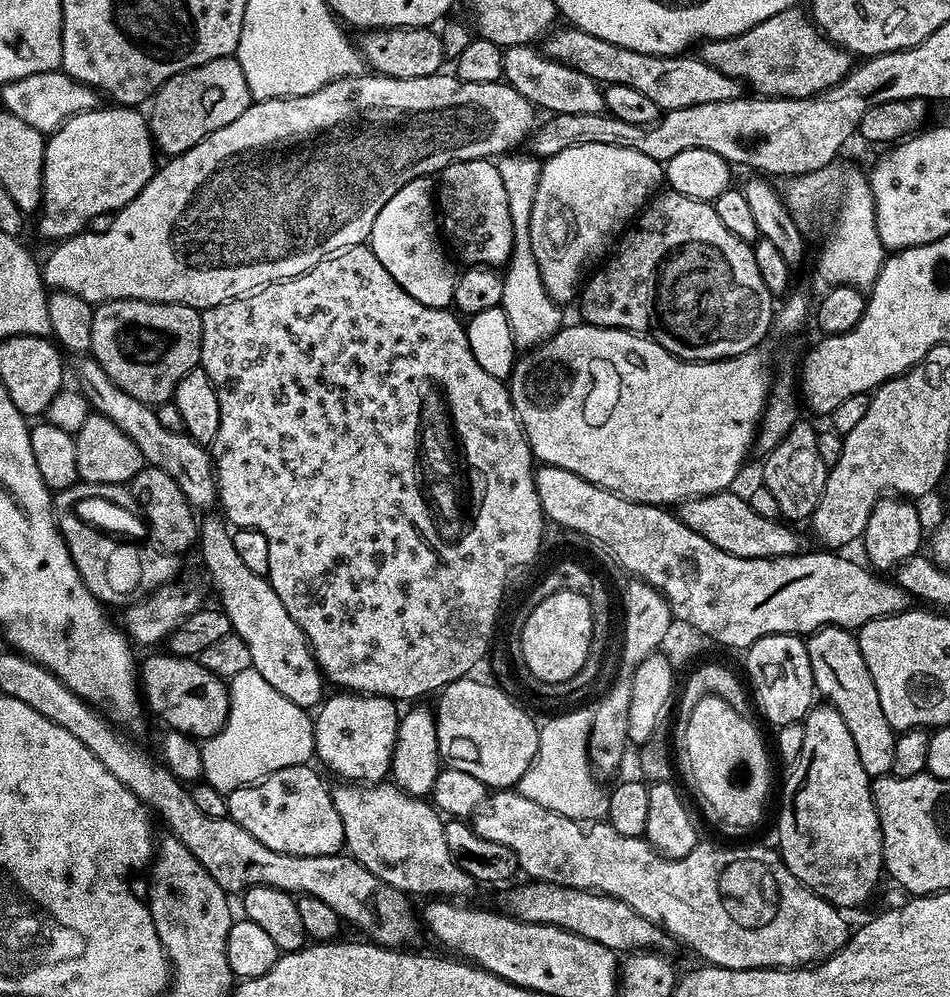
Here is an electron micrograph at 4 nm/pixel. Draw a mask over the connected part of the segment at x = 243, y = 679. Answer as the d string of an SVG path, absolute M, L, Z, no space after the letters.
M252 667L242 670L242 674L228 684L228 721L218 734L207 737L200 744L203 779L227 794L286 766L308 764L316 746L312 737L313 723L313 717L305 709L290 702L290 698L282 698L262 674Z

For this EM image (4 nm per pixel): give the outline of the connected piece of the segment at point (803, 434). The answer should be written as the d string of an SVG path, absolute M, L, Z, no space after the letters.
M804 420L797 421L764 458L762 484L776 497L781 517L790 522L809 519L825 490L827 468L818 455L816 433Z

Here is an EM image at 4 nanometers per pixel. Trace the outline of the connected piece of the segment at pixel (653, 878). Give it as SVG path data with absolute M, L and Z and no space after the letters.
M520 790L493 791L485 799L479 812L471 817L470 823L473 830L482 838L486 838L490 842L498 842L502 846L514 850L519 871L528 875L525 877L542 884L557 884L586 892L600 892L604 896L618 898L622 902L626 902L626 906L630 906L638 914L642 914L642 918L646 918L657 924L659 928L664 929L673 941L681 940L690 951L697 952L704 959L701 961L708 966L718 968L802 968L818 964L821 960L829 960L835 952L842 950L842 946L850 935L850 927L848 928L847 922L844 921L845 913L828 900L822 899L817 892L811 892L798 878L794 878L794 874L790 874L790 870L784 865L780 853L775 847L763 848L760 844L752 844L749 848L719 848L716 844L700 842L697 843L694 850L690 850L690 854L684 856L683 860L671 860L668 856L660 855L647 840L639 836L618 834L618 830L614 830L606 822L585 822L564 817L554 810L548 810L546 806L538 806L538 802L526 798L523 791Z

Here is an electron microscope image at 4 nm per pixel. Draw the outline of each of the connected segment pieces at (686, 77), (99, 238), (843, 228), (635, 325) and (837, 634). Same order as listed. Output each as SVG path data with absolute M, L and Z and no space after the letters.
M564 26L561 32L555 32L543 41L542 51L545 56L549 56L551 60L565 61L601 86L617 84L639 90L646 94L646 98L651 98L661 110L702 106L702 102L726 102L742 94L740 81L714 70L714 66L706 66L706 62L692 54L642 54L638 50L626 50L626 46L618 46L614 42L606 42L594 34L583 32L579 26Z
M365 74L362 76L343 76L334 82L330 82L326 86L322 86L318 90L314 90L314 94L306 94L305 96L283 96L277 100L257 100L242 114L238 114L238 118L234 118L234 122L230 122L230 126L222 126L222 130L214 130L214 134L210 134L206 138L202 138L202 142L198 142L194 146L190 146L190 150L186 150L180 156L173 156L167 162L161 163L156 171L152 173L150 182L146 182L146 186L142 186L142 190L134 197L130 203L119 212L115 213L112 218L110 230L105 232L94 232L91 230L85 231L79 236L69 236L67 240L57 243L56 248L48 256L48 261L43 261L42 273L45 285L49 289L57 292L69 292L70 294L78 294L78 298L82 298L86 303L99 306L106 304L110 300L157 300L159 304L185 304L197 310L213 308L219 304L225 304L228 300L236 300L239 296L247 296L257 292L259 288L265 288L268 284L273 284L279 280L289 280L298 274L302 274L306 270L310 270L314 266L318 266L318 262L322 262L328 256L334 256L338 252L345 252L348 248L359 248L371 237L372 227L374 226L374 218L378 218L378 214L382 211L382 206L386 206L386 202L390 202L390 198L394 198L394 194L398 194L398 190L402 190L402 186L406 186L406 182L410 182L419 176L431 177L433 174L438 174L448 164L453 164L459 160L487 160L489 158L499 158L509 150L516 148L525 143L528 137L536 130L538 123L538 109L535 104L532 104L526 98L522 98L522 94L518 94L518 90L514 90L507 82L499 84L487 84L486 82L462 82L454 74L437 74L427 76L426 78L390 78L389 76L381 76L379 74Z
M833 162L822 170L811 172L805 176L797 176L786 191L786 203L793 213L812 212L823 204L836 203L836 217L832 220L832 229L820 248L820 257L816 260L816 268L825 280L825 285L835 286L849 284L861 290L871 289L873 282L886 259L886 249L878 238L876 215L874 214L874 198L867 175L859 172L852 164Z
M671 190L661 191L637 215L631 227L619 237L611 255L587 277L578 296L580 312L584 315L581 316L583 323L602 326L603 328L621 328L627 332L638 332L642 336L647 336L649 340L658 342L667 352L680 357L682 360L697 362L729 360L731 356L741 356L744 352L751 352L760 346L764 340L764 335L768 331L771 333L774 328L774 297L770 290L766 290L766 282L762 282L762 274L758 274L758 262L754 262L752 249L753 245L749 241L738 238L734 234L730 234L730 230L726 230L722 218L718 218L715 207L709 201L686 198L686 194L678 194Z
M820 628L811 633L806 640L808 657L810 658L810 670L816 683L816 692L842 718L850 730L850 738L854 738L854 746L858 746L858 758L862 761L862 770L870 778L887 776L894 766L894 746L896 745L897 731L886 722L886 714L882 711L882 702L878 702L878 690L874 687L874 678L870 678L870 670L866 670L866 662L862 658L859 639L847 628Z

